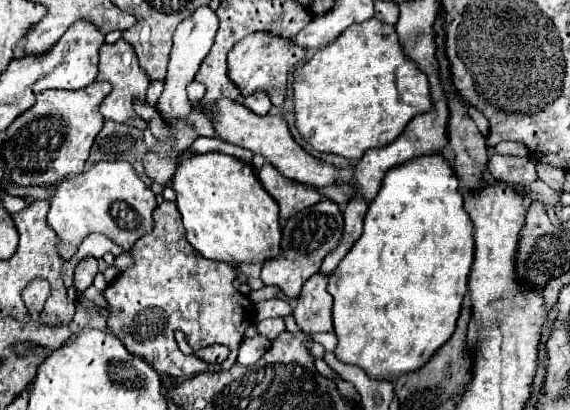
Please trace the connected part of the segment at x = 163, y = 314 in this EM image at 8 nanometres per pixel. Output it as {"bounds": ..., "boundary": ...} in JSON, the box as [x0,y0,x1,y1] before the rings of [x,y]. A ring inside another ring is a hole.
{"bounds":[104,202,256,376],"boundary":[[[162,202],[156,210],[154,210],[154,220],[156,220],[156,228],[140,238],[134,248],[130,250],[132,258],[134,258],[134,266],[124,270],[112,284],[108,284],[108,288],[104,290],[104,298],[108,302],[108,328],[110,332],[132,352],[142,356],[154,370],[158,372],[166,372],[170,376],[192,376],[198,372],[208,372],[208,370],[228,370],[238,356],[238,348],[240,342],[244,338],[246,328],[256,320],[256,312],[254,312],[254,304],[250,302],[248,296],[240,294],[232,282],[234,282],[234,270],[230,264],[226,262],[214,262],[214,260],[206,260],[202,256],[198,256],[198,252],[194,252],[194,248],[190,246],[190,242],[186,240],[184,234],[184,226],[182,226],[182,218],[180,212],[176,208],[174,202]],[[174,330],[182,330],[188,344],[196,350],[196,348],[204,348],[208,344],[226,344],[230,348],[230,356],[222,362],[222,364],[208,364],[204,360],[200,360],[194,354],[185,355],[178,350],[178,346],[174,344]]]}

